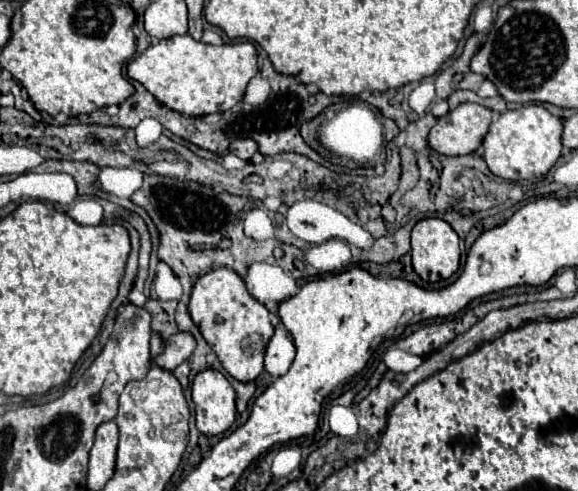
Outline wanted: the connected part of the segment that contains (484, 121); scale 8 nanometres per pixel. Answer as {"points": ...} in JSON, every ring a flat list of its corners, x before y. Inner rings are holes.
{"points":[[459,104,433,126,429,134,429,146,445,156,471,154,479,148,489,132,491,120,493,110,481,104]]}

